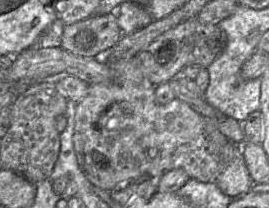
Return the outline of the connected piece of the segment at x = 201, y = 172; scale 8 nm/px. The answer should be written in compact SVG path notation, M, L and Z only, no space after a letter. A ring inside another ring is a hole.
M194 17L160 35L133 58L108 61L113 72L113 81L109 84L89 85L87 96L76 105L74 151L80 168L92 185L111 191L122 181L132 180L143 174L164 174L177 168L183 169L190 179L216 182L222 172L222 162L210 152L204 129L205 117L178 98L164 105L158 104L155 100L155 87L178 77L188 65L208 68L225 45L226 35L218 24L202 23Z

